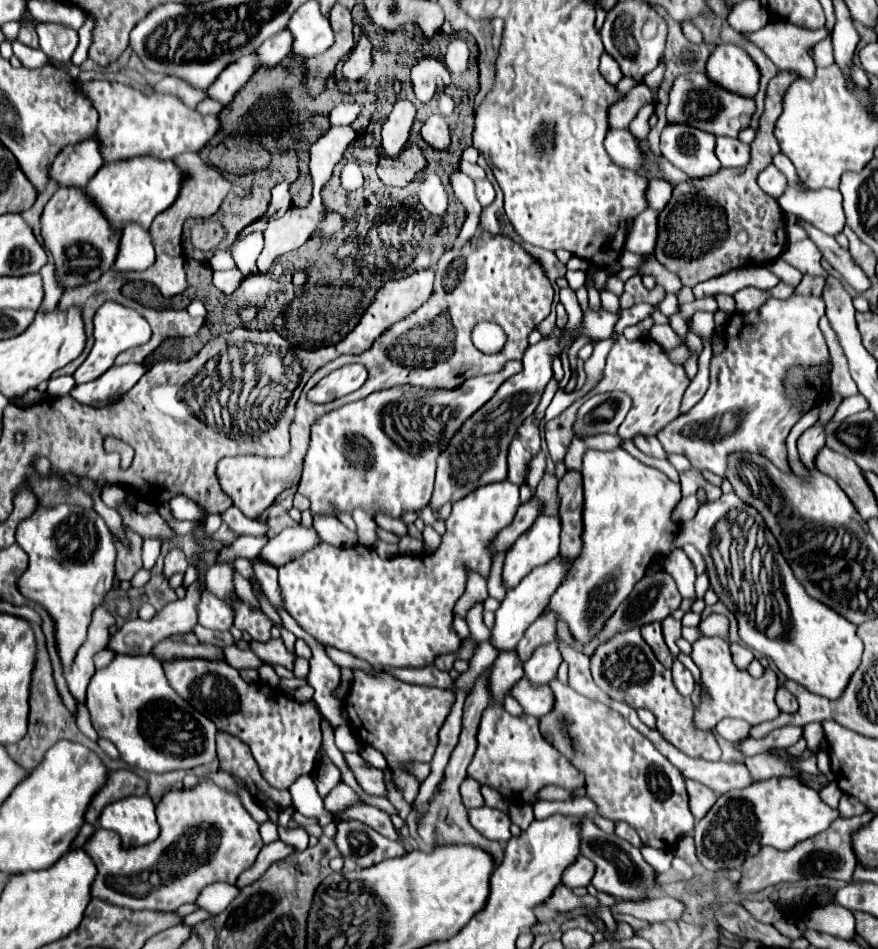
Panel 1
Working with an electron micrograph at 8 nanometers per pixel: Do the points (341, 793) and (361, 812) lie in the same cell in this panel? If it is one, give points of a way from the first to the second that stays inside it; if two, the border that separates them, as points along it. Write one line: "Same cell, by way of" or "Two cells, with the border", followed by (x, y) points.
Two cells, with the border (335, 817), (338, 814), (341, 814), (342, 812), (345, 812), (346, 810), (353, 808), (354, 806), (365, 804)

